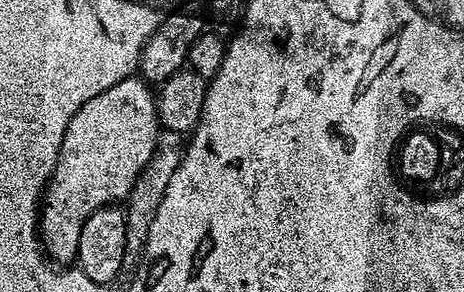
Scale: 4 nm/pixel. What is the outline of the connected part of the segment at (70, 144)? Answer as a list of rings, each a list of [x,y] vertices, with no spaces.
[[[132,75],[113,83],[109,91],[101,91],[101,95],[93,95],[89,103],[69,119],[69,127],[63,136],[61,151],[57,155],[55,172],[47,182],[46,190],[41,198],[39,210],[39,236],[48,257],[56,263],[71,263],[76,260],[75,252],[79,242],[79,228],[90,213],[110,203],[119,203],[122,197],[131,193],[131,188],[139,181],[143,168],[151,161],[155,153],[155,144],[159,141],[161,126],[155,110],[155,93],[148,82]]]

